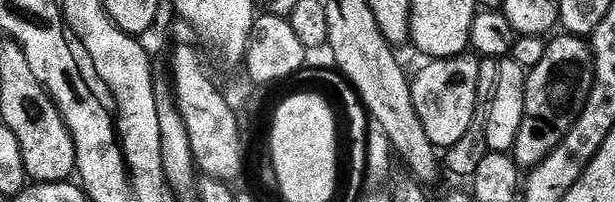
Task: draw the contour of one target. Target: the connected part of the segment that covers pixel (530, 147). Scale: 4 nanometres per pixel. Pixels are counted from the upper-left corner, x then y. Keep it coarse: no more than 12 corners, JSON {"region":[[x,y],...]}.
{"region":[[570,34],[527,73],[513,149],[538,168],[561,146],[595,83],[595,53]]}

